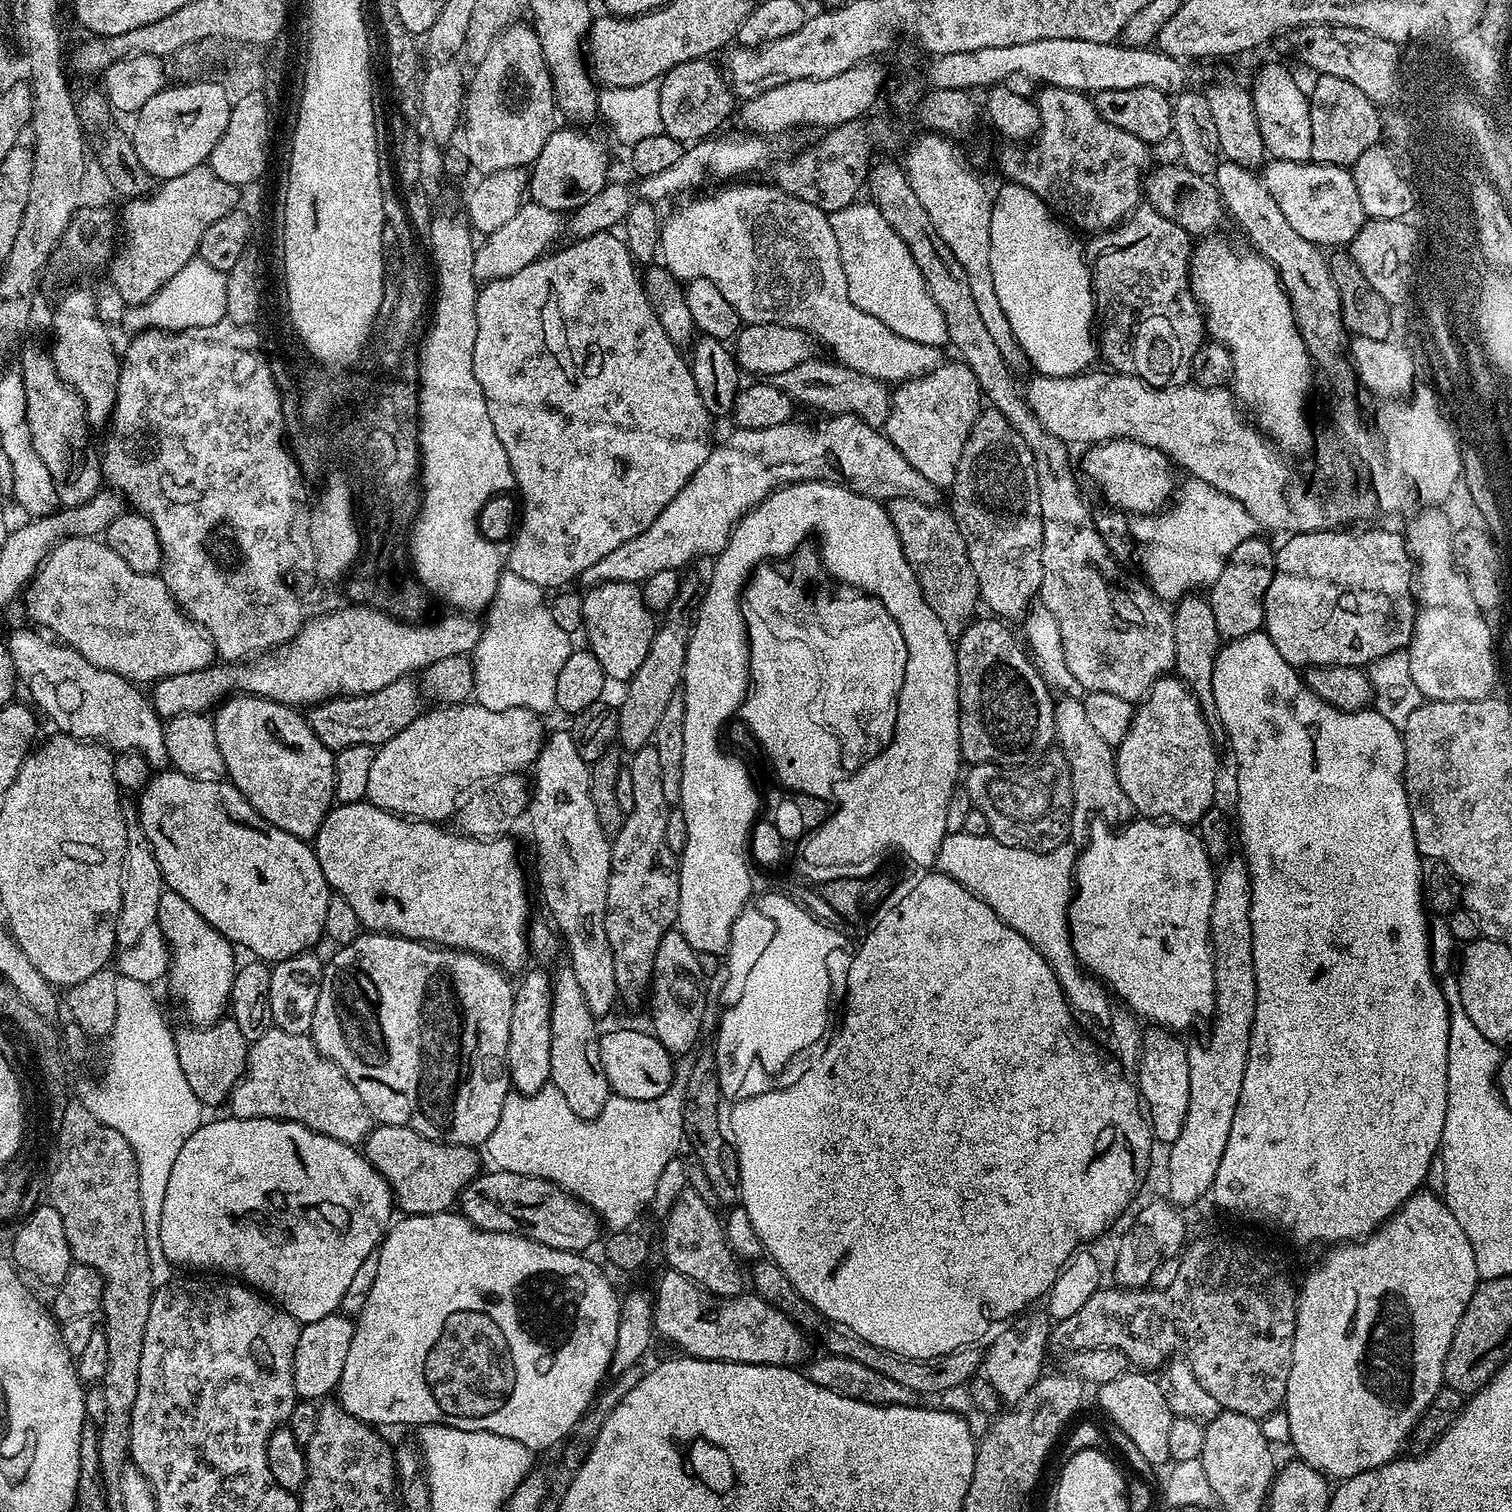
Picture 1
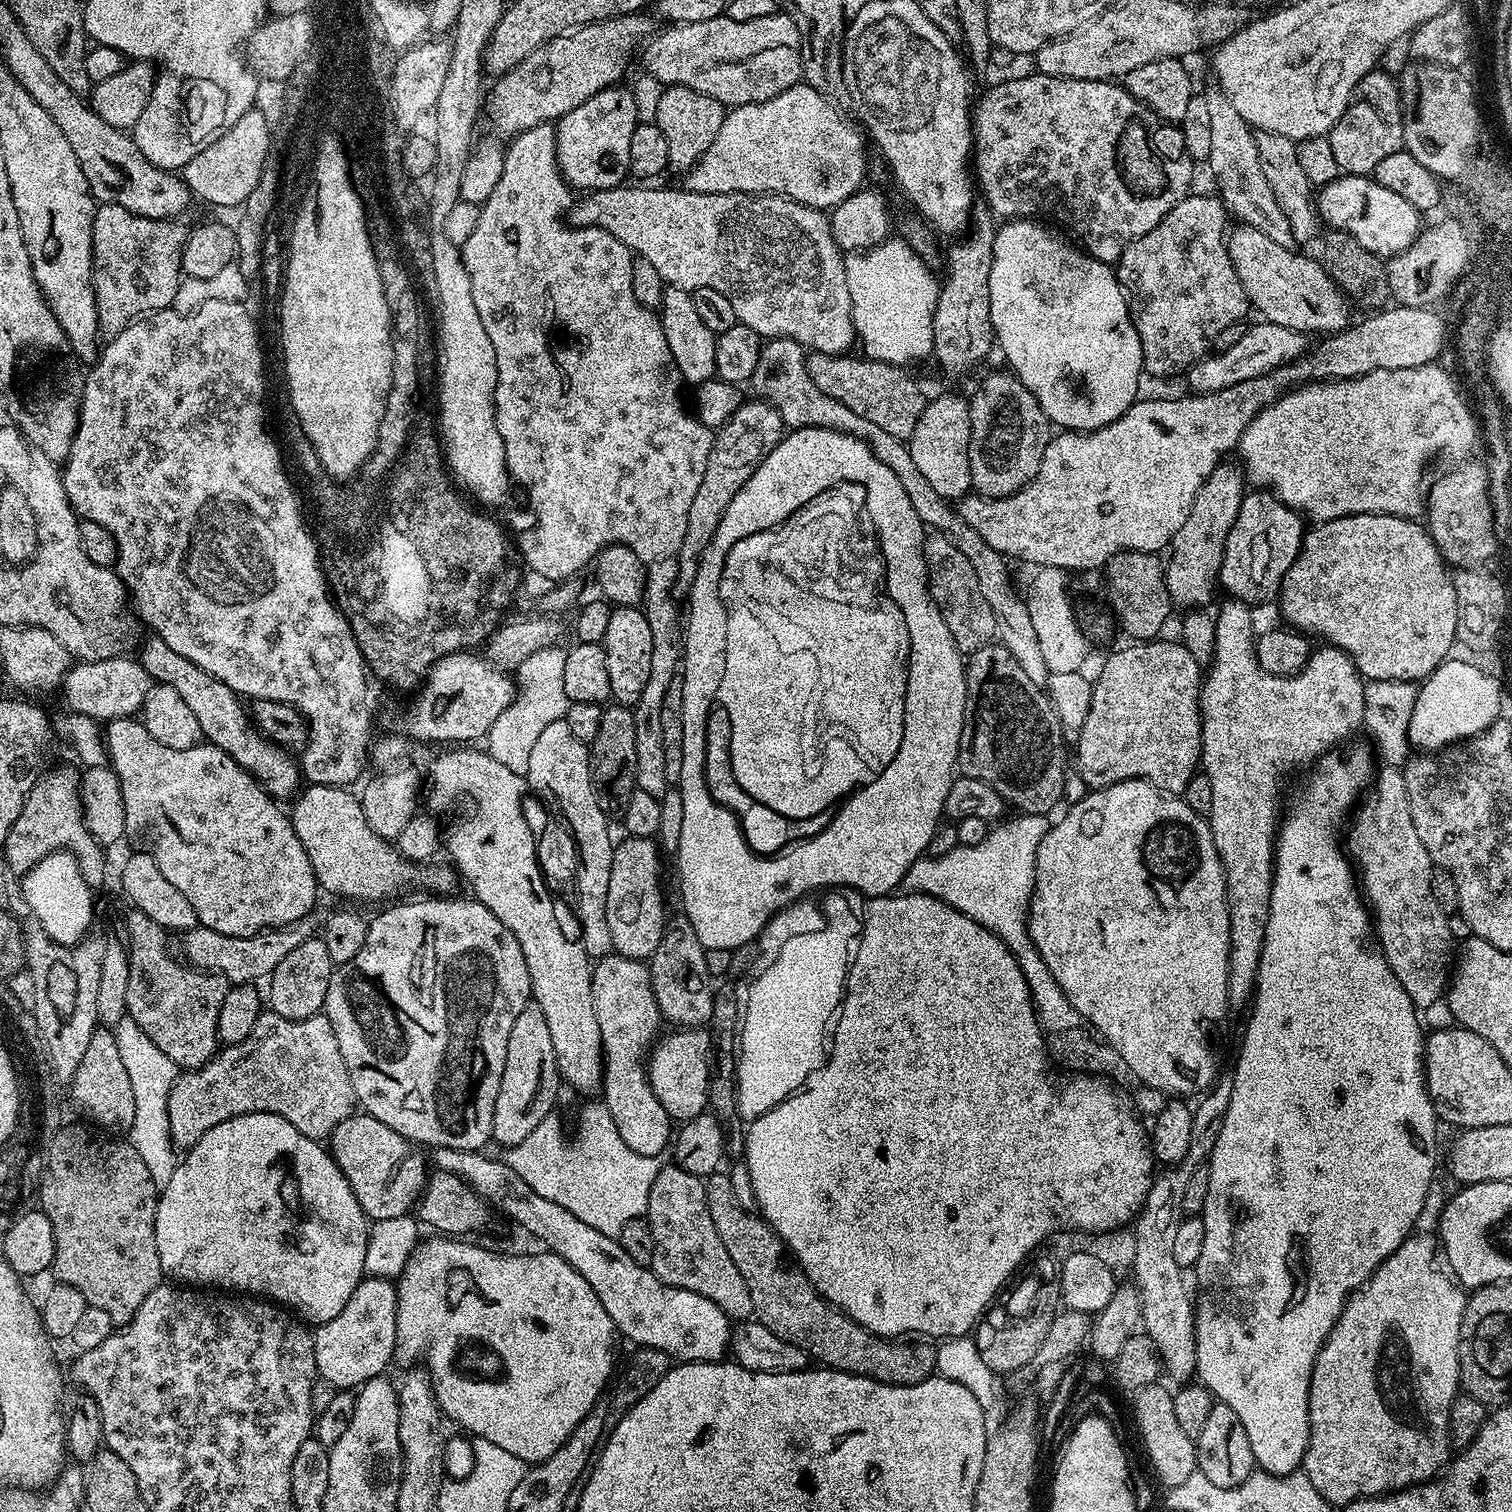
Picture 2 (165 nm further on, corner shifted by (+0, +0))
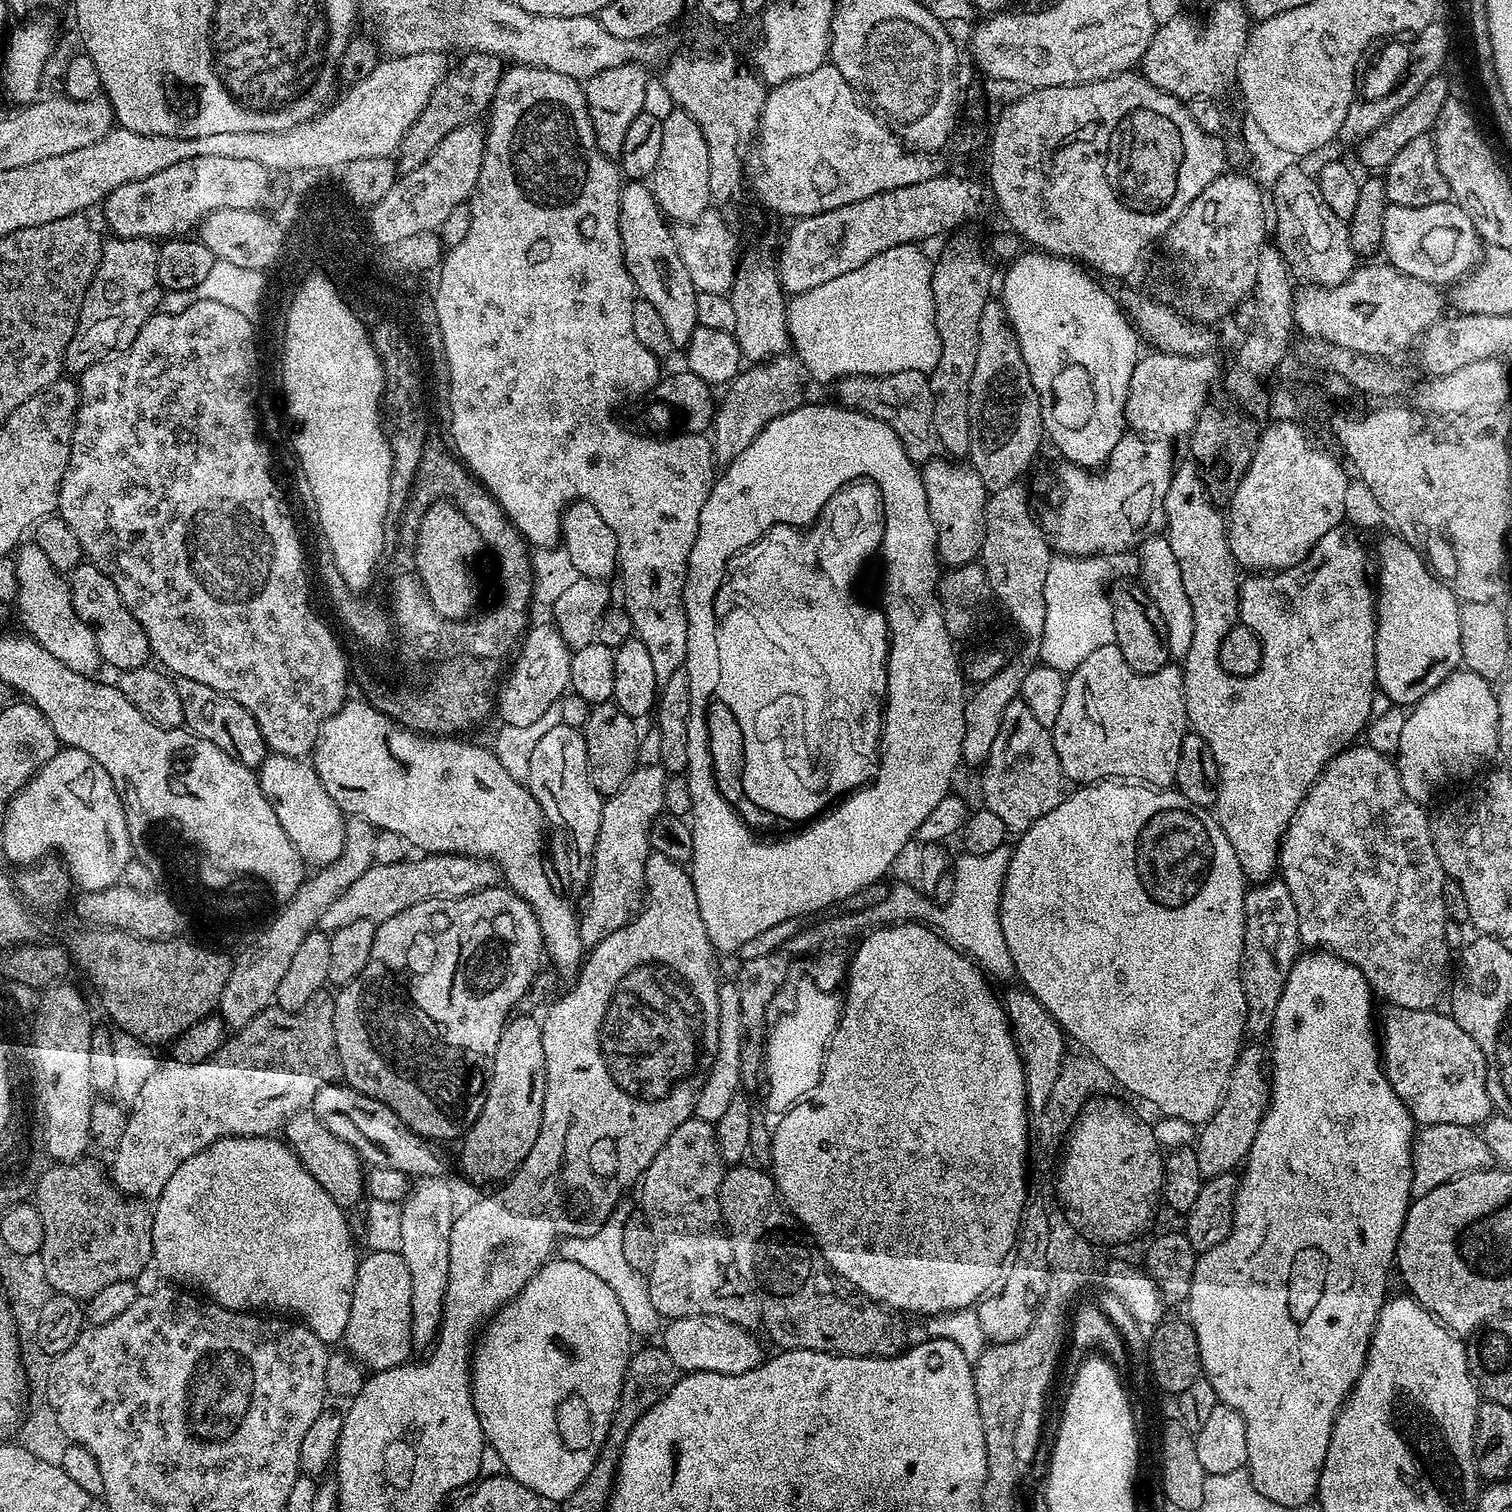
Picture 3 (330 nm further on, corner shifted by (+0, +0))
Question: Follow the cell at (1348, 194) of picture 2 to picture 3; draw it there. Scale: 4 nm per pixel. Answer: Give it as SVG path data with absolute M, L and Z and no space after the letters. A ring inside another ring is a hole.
M1451 199L1443 200L1442 202L1434 202L1430 206L1402 206L1401 204L1389 204L1387 210L1384 212L1384 246L1382 249L1387 263L1391 264L1393 268L1402 270L1406 274L1410 274L1410 278L1422 278L1422 282L1430 282L1437 286L1455 285L1457 282L1464 279L1465 276L1471 273L1472 269L1476 267L1482 260L1482 241L1480 235L1476 233L1475 226L1470 222L1470 218L1466 214L1466 210L1462 210L1459 204L1453 202Z

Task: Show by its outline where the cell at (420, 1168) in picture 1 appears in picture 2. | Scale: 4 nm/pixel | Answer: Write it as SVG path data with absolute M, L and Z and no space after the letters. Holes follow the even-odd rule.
M354 1114L346 1118L346 1122L338 1122L338 1126L334 1126L330 1137L330 1151L338 1170L342 1170L346 1182L350 1182L350 1190L354 1192L358 1206L362 1206L364 1215L369 1221L402 1218L409 1215L419 1205L424 1186L428 1183L430 1164L428 1168L423 1154L420 1153L423 1151L417 1145L402 1134L390 1130L386 1122L378 1122L378 1118L367 1114Z

